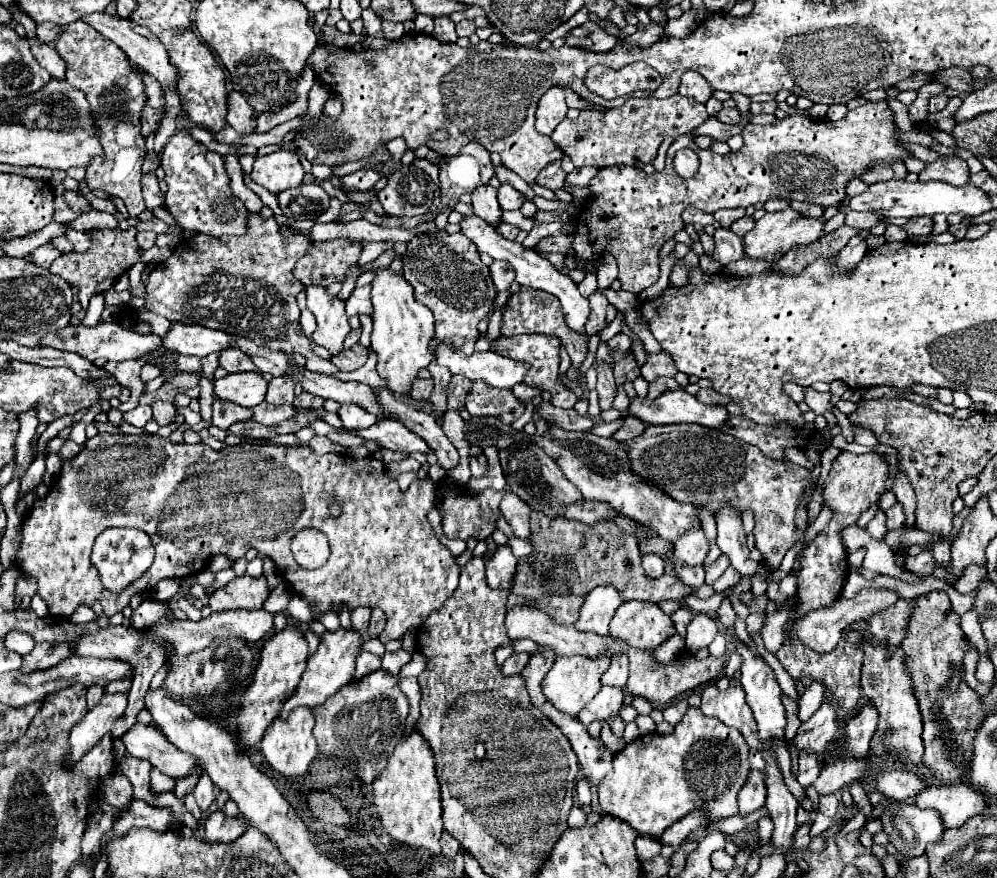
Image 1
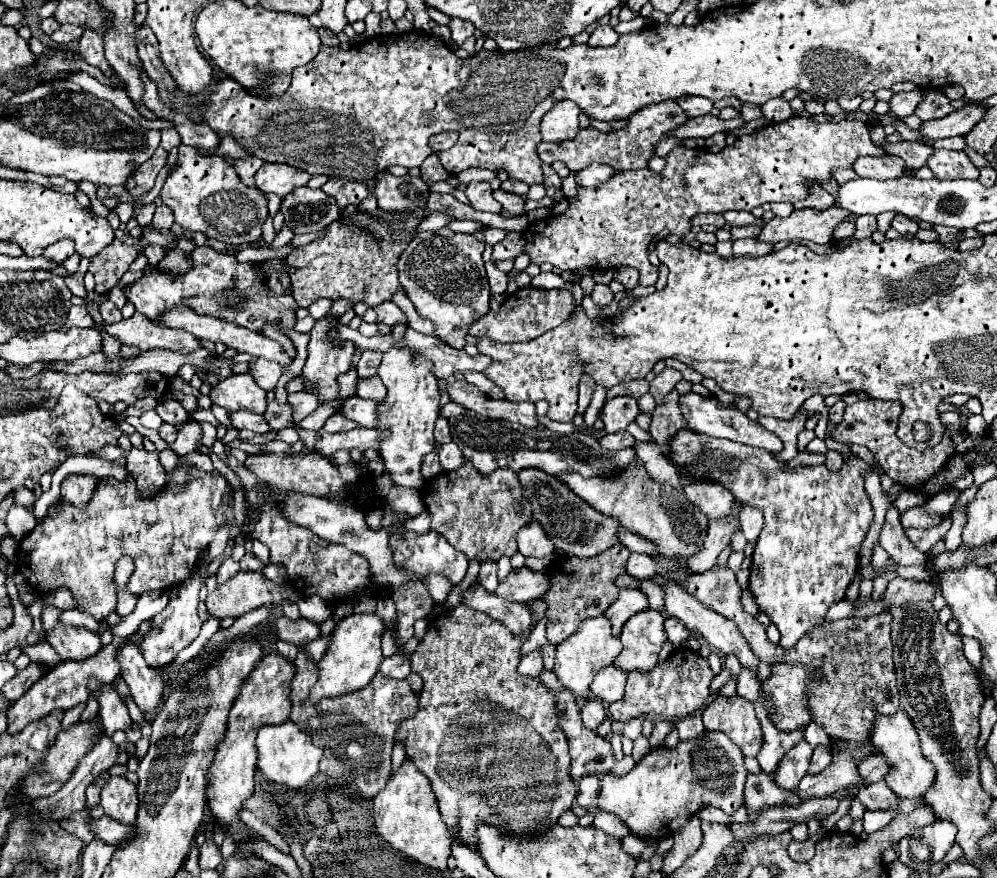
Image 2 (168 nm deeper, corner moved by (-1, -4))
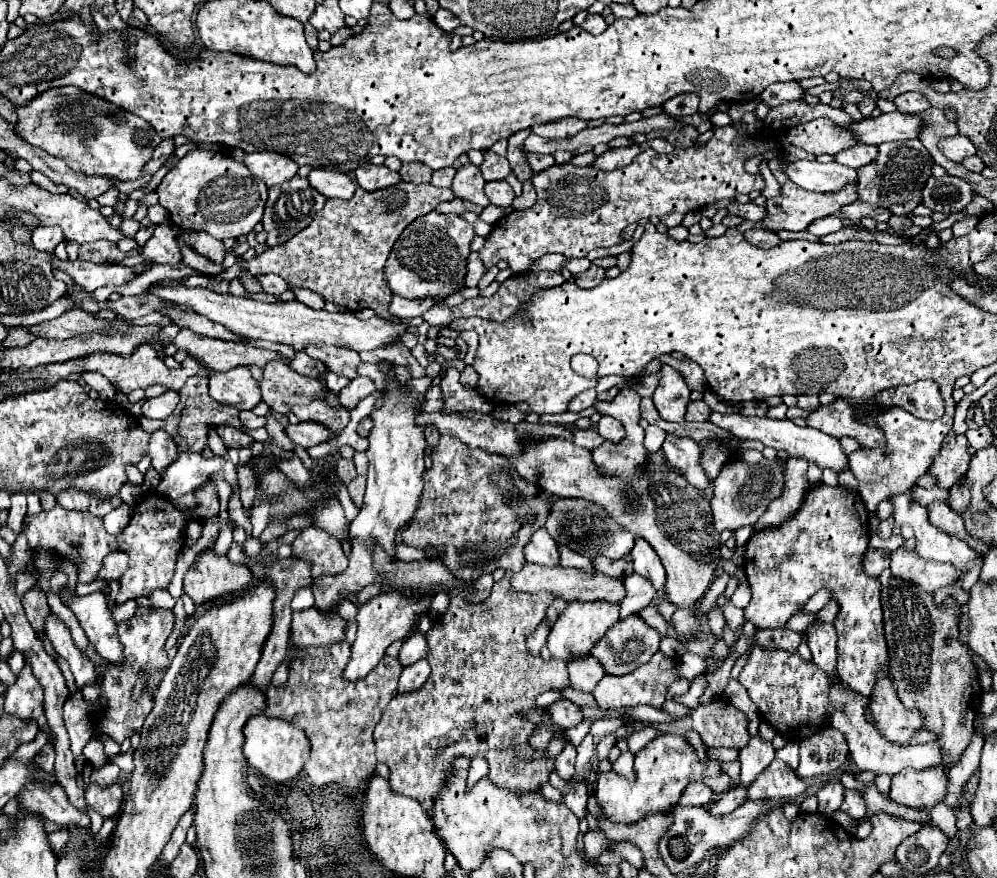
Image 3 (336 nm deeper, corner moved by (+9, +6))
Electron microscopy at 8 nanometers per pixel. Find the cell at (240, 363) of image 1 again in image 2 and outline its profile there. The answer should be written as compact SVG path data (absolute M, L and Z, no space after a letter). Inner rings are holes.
M258 358L250 364L250 374L254 376L254 380L264 388L264 390L274 390L278 378L282 376L282 368L278 362L274 360L264 360L264 358Z

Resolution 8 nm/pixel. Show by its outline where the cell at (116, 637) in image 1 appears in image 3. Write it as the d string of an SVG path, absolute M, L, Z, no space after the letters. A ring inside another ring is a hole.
M32 588L30 592L26 592L26 596L22 598L22 606L24 606L24 612L26 612L26 618L28 622L32 624L32 628L36 632L44 632L44 618L48 614L52 614L48 602L46 602L46 594Z

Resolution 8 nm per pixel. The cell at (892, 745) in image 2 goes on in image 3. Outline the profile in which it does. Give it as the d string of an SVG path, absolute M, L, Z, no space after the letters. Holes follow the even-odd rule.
M932 766L932 770L902 770L892 776L890 798L912 808L934 806L946 794L946 784L946 772L940 766Z

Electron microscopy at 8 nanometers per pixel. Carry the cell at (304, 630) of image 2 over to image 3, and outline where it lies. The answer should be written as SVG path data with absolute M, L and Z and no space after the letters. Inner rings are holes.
M316 608L292 612L290 646L330 646L344 640L344 626L346 622L338 614L324 618L324 614L320 614L320 610Z

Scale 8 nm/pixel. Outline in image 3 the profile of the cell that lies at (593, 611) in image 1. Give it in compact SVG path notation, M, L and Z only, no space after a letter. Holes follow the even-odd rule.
M630 574L628 578L624 578L624 588L626 588L626 596L618 602L620 618L626 618L634 612L640 612L656 596L654 586L646 578L642 578L640 574Z

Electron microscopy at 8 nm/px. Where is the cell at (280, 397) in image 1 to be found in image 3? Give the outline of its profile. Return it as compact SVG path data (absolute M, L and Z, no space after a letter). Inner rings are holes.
M298 352L292 360L290 360L290 364L288 364L292 370L296 370L298 374L304 374L304 376L318 376L320 372L324 372L326 370L326 366L322 364L322 362L318 362L318 360L314 360L314 358L310 358L306 352Z

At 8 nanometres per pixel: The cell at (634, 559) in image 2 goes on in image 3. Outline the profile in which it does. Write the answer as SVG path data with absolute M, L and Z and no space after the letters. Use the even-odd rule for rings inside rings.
M598 556L594 560L594 566L598 572L606 574L606 576L612 576L612 578L626 578L628 574L632 574L632 556L624 556L624 558L618 558L618 560L612 560L612 558L604 558L604 556Z

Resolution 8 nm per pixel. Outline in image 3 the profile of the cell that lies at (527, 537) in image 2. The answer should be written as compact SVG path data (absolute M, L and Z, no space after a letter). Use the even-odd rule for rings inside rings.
M540 528L532 534L528 546L524 546L524 558L542 566L558 566L558 544L544 528Z

